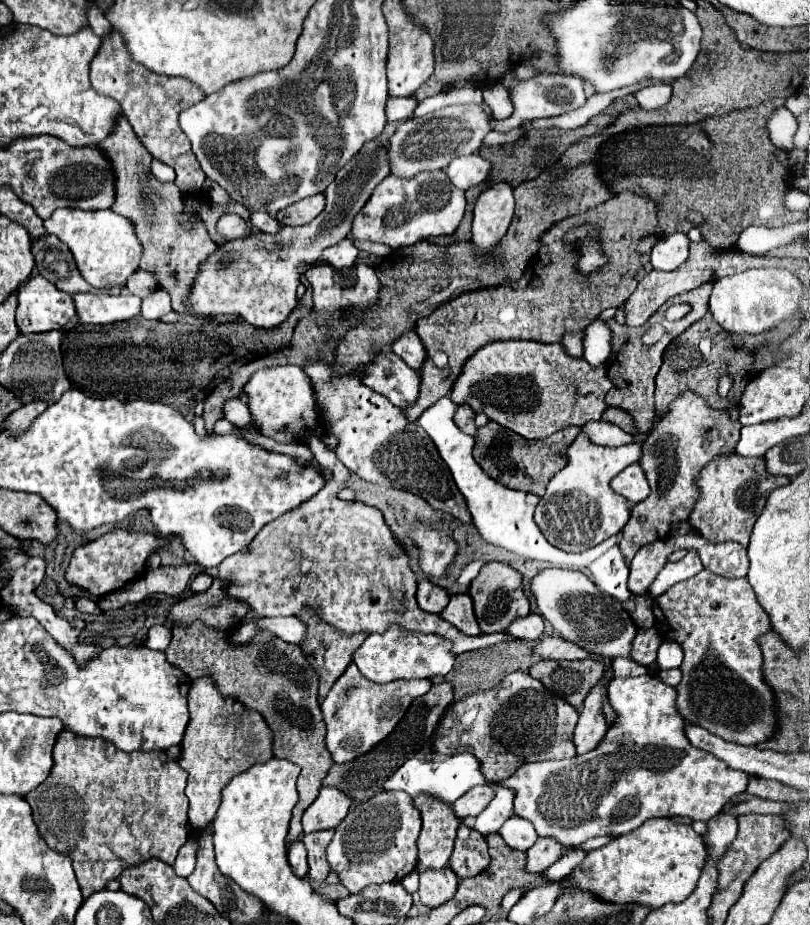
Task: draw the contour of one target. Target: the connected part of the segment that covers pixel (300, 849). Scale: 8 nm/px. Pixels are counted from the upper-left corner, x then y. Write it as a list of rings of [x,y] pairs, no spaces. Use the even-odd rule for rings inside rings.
[[[297,840],[297,842],[291,844],[291,848],[289,848],[289,864],[291,864],[291,870],[293,870],[295,876],[299,876],[299,878],[307,876],[307,872],[309,872],[307,850],[301,844],[301,840]]]

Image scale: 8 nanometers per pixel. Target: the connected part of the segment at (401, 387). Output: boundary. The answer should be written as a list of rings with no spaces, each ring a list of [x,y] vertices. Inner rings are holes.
[[[377,352],[361,372],[361,382],[403,410],[417,400],[421,378],[417,370],[397,360],[393,352]]]

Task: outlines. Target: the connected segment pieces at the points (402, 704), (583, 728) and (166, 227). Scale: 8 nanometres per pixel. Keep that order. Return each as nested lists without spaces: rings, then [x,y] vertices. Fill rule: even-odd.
[[[349,664],[329,690],[327,698],[321,702],[327,722],[327,748],[331,750],[335,764],[349,764],[385,740],[385,736],[389,736],[405,716],[411,702],[429,688],[431,680],[397,680],[389,684],[375,684],[361,676],[355,664]]]
[[[601,680],[601,684],[597,684],[585,698],[579,722],[573,732],[573,744],[577,748],[577,754],[585,754],[597,748],[597,744],[603,740],[607,732],[607,722],[601,712],[603,698],[605,698],[605,680]]]
[[[117,116],[117,128],[113,128],[111,136],[101,140],[97,146],[105,158],[113,164],[115,172],[115,188],[117,188],[117,200],[113,202],[113,212],[125,216],[131,220],[131,224],[137,228],[137,238],[141,240],[143,254],[139,270],[153,272],[155,282],[159,288],[167,290],[171,296],[171,308],[177,314],[187,314],[199,320],[213,320],[219,324],[233,324],[239,322],[239,316],[225,314],[225,316],[197,316],[193,310],[187,308],[187,298],[193,286],[193,280],[197,278],[199,266],[207,256],[217,252],[217,244],[209,238],[207,228],[201,220],[193,224],[191,230],[183,230],[181,222],[177,220],[177,212],[181,212],[181,190],[173,182],[159,182],[151,174],[151,154],[141,144],[141,140],[135,136],[131,124],[125,116]]]

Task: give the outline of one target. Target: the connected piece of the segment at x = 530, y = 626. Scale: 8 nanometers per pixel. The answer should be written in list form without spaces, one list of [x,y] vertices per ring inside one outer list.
[[[535,612],[513,620],[513,624],[505,628],[505,634],[511,634],[513,638],[519,638],[519,640],[535,640],[541,636],[541,632],[543,632],[543,618]]]

